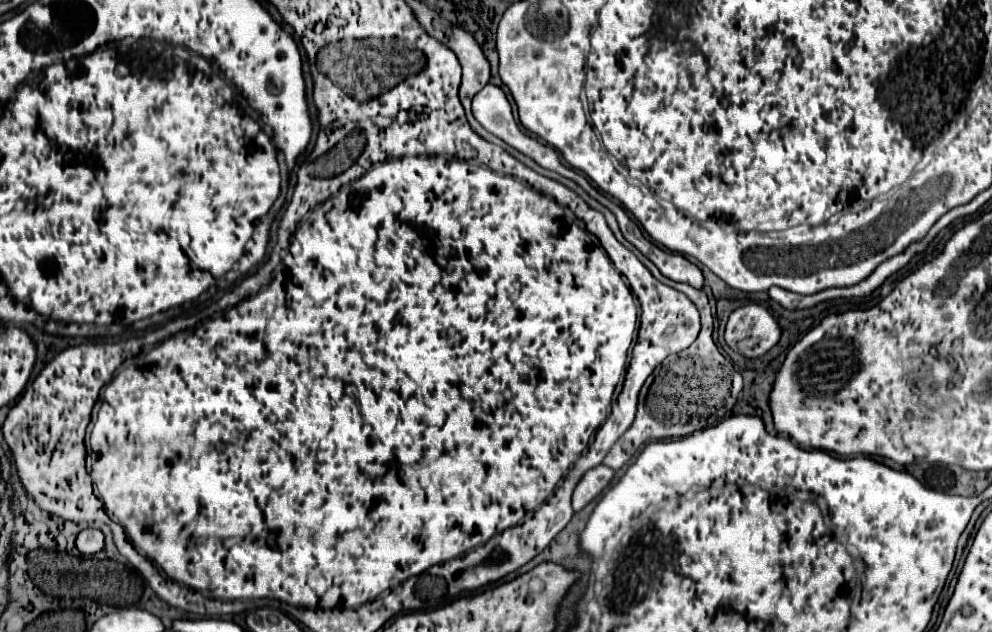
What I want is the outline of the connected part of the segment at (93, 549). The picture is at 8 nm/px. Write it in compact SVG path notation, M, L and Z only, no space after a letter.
M85 528L77 536L77 548L83 554L97 554L103 548L103 532L99 528Z

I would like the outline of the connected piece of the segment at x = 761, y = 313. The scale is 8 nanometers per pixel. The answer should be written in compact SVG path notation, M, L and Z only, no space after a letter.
M750 303L731 312L725 342L745 358L759 358L781 338L781 326L766 306Z

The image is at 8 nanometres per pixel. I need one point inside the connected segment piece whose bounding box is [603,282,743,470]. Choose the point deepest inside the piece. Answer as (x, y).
(695, 389)

